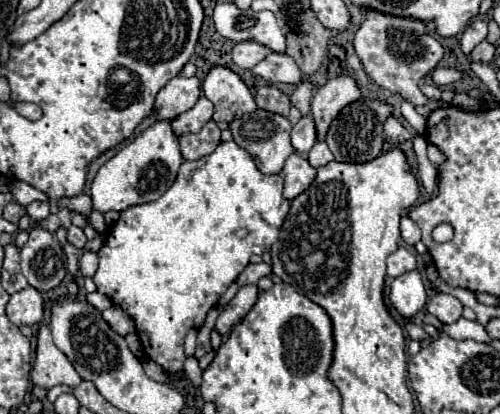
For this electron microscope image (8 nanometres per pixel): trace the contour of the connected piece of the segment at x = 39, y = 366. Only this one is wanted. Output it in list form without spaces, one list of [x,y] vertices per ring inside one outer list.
[[[40,325],[36,337],[38,337],[36,357],[34,357],[34,367],[30,371],[32,383],[44,389],[52,389],[54,385],[76,387],[82,379],[72,367],[70,359],[54,345],[50,329],[46,325]]]

